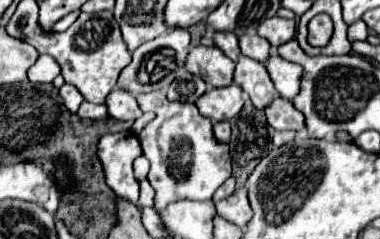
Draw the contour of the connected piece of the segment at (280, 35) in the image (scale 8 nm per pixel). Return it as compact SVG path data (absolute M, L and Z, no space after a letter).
M269 18L259 26L259 36L263 36L271 48L279 48L281 44L293 40L295 36L295 20L287 20L287 18Z

